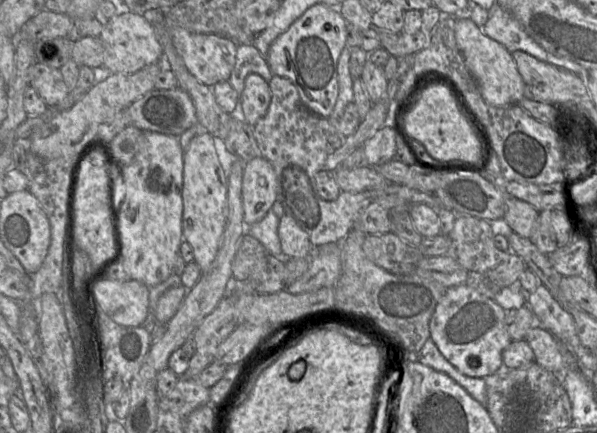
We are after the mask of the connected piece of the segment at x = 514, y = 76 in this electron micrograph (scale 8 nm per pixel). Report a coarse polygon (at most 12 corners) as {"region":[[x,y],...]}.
{"region":[[470,18],[458,48],[484,100],[518,104],[523,81],[512,53]]}

